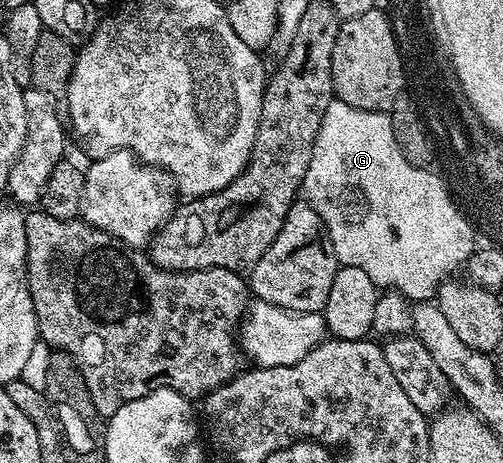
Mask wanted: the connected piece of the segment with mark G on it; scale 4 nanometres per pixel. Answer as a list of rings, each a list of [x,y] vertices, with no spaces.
[[[337,99],[328,103],[328,111],[324,111],[324,123],[320,123],[320,135],[316,135],[316,147],[312,147],[312,163],[308,163],[308,171],[302,181],[301,192],[304,194],[305,200],[309,201],[310,206],[320,215],[324,227],[332,239],[332,247],[338,256],[339,266],[360,267],[378,287],[387,287],[402,293],[414,303],[429,302],[437,294],[442,282],[455,274],[452,272],[456,269],[460,268],[461,270],[470,258],[470,231],[466,227],[466,222],[462,221],[463,210],[457,200],[447,196],[446,190],[447,188],[443,184],[439,184],[435,177],[411,169],[410,165],[406,165],[402,156],[399,156],[398,149],[394,146],[390,126],[387,125],[386,120],[383,120],[383,117],[358,113],[352,107],[348,107],[348,103]]]

